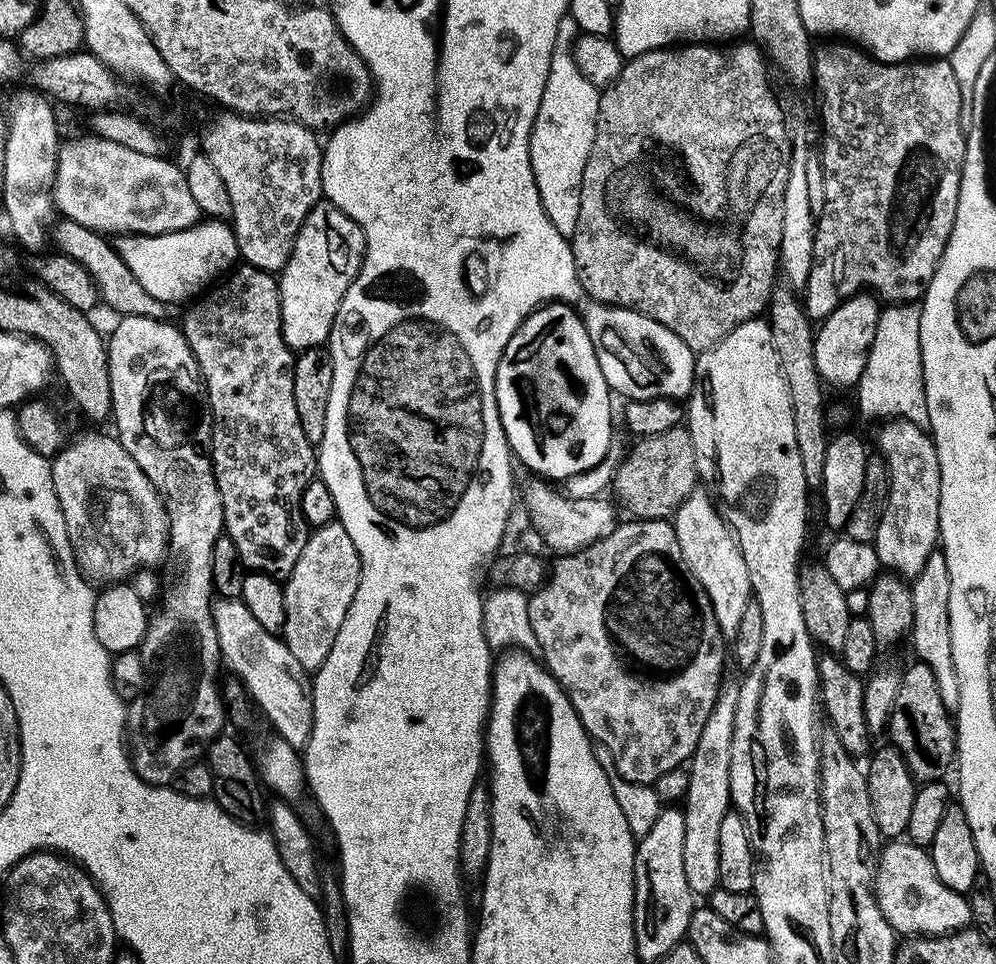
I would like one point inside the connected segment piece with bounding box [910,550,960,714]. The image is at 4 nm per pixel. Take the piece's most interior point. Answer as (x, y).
(930, 631)

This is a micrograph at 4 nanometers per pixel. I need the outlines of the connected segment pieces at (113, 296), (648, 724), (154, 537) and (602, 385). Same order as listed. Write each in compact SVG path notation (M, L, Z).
M57 219L54 224L54 244L63 255L74 258L90 270L90 274L96 279L96 285L100 290L100 298L103 307L113 308L120 316L137 316L138 318L154 318L155 320L168 320L170 314L169 305L164 304L154 294L149 294L142 287L142 282L130 274L130 266L122 262L115 243L105 233L96 232L92 228L82 226L73 220Z
M632 518L629 521L629 524L617 523L616 527L603 538L586 545L579 552L557 555L553 564L551 561L544 585L528 596L529 616L542 663L570 698L589 737L597 745L603 745L610 750L618 774L626 782L652 786L657 783L655 780L662 779L667 772L674 771L679 764L687 765L692 759L694 750L698 746L698 738L702 738L702 726L706 726L706 718L710 718L710 710L714 710L714 702L725 679L726 637L724 631L718 626L718 618L714 618L714 606L710 606L710 598L706 590L700 584L694 583L692 574L688 571L686 558L682 558L682 546L678 546L675 527L667 519Z
M92 432L89 436L84 436L81 440L74 441L73 444L72 441L65 443L64 447L56 453L51 461L51 466L54 490L58 494L58 502L62 506L62 514L66 521L66 534L70 538L70 546L72 547L78 570L84 575L85 580L96 586L111 586L127 581L130 574L135 574L141 570L152 570L155 564L160 566L165 563L168 550L168 512L164 508L164 501L156 493L156 487L149 482L146 474L142 474L138 462L134 462L134 458L130 458L130 454L126 454L126 450L120 445L119 439L115 435L103 436L100 432Z
M559 302L541 304L535 312L531 312L510 338L510 342L496 367L496 401L498 402L498 414L504 427L504 433L508 435L508 447L519 463L521 460L532 471L532 474L548 482L568 480L571 476L580 476L583 472L598 467L607 458L608 447L612 444L612 399L614 399L613 393L602 374L602 366L598 366L598 358L594 354L590 334L586 334L586 326L582 322L579 312L570 304Z

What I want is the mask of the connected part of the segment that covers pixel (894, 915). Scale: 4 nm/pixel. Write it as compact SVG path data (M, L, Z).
M896 838L881 847L874 891L876 904L886 922L905 937L949 936L951 932L965 931L972 924L967 895L950 890L950 886L938 878L931 855L907 839Z

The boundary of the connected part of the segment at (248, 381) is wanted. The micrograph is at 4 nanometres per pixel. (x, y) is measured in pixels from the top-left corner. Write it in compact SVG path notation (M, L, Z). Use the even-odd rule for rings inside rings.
M241 263L235 270L229 271L219 282L211 285L192 306L193 308L184 316L182 331L200 367L208 407L212 413L212 451L210 455L212 458L212 473L222 498L222 510L224 511L223 535L228 536L230 542L234 542L234 546L238 546L238 554L240 555L240 560L244 563L245 569L253 572L265 572L268 576L277 578L287 578L294 570L298 558L301 557L302 546L306 546L310 535L310 526L304 521L300 503L306 486L317 475L318 452L306 438L306 433L302 430L302 422L298 418L298 406L294 406L294 378L292 377L294 352L284 341L284 335L282 334L279 279L271 272L258 270L254 266Z

